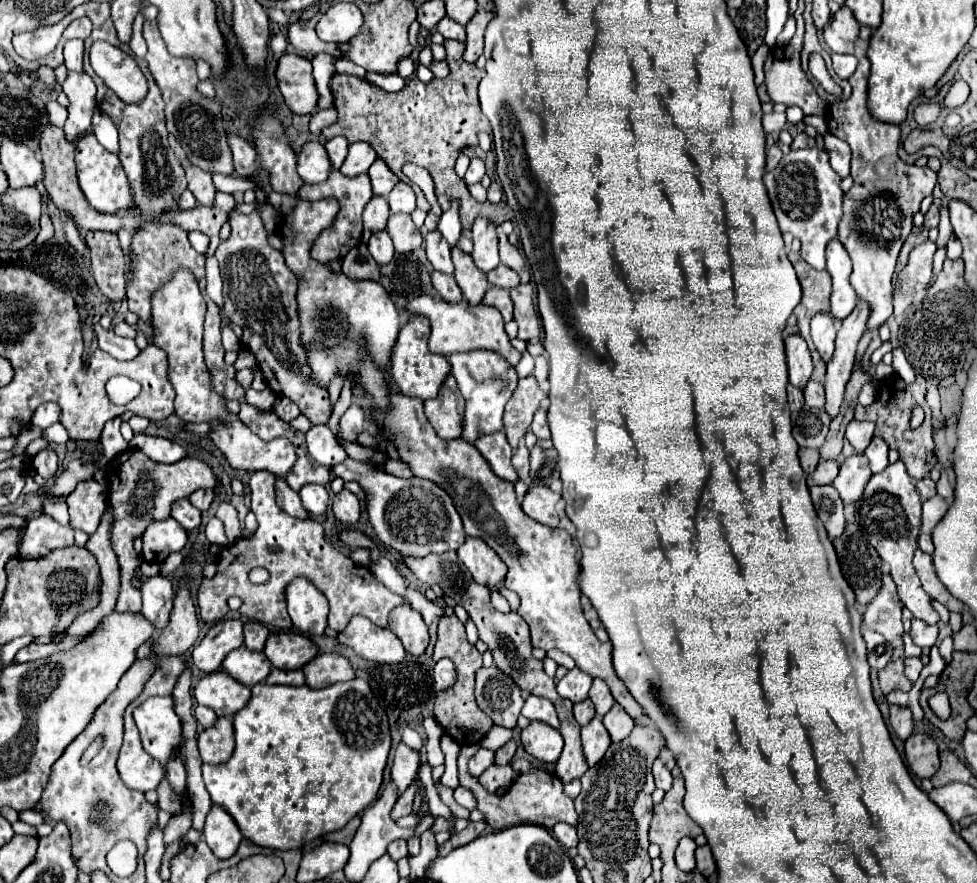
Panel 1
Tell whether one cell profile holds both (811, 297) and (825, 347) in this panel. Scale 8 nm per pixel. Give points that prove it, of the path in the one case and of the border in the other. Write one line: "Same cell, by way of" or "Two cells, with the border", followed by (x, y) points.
Two cells, with the border (810, 324), (811, 319), (817, 313), (830, 311)

